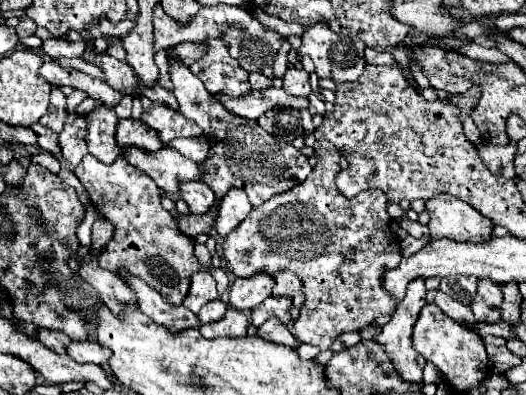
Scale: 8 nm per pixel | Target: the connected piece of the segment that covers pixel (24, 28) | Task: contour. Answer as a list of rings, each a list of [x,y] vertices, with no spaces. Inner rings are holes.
[[[22,16],[16,26],[16,34],[20,38],[26,38],[26,36],[32,36],[34,30],[36,30],[36,24],[32,24],[32,20],[28,20],[28,16]]]

